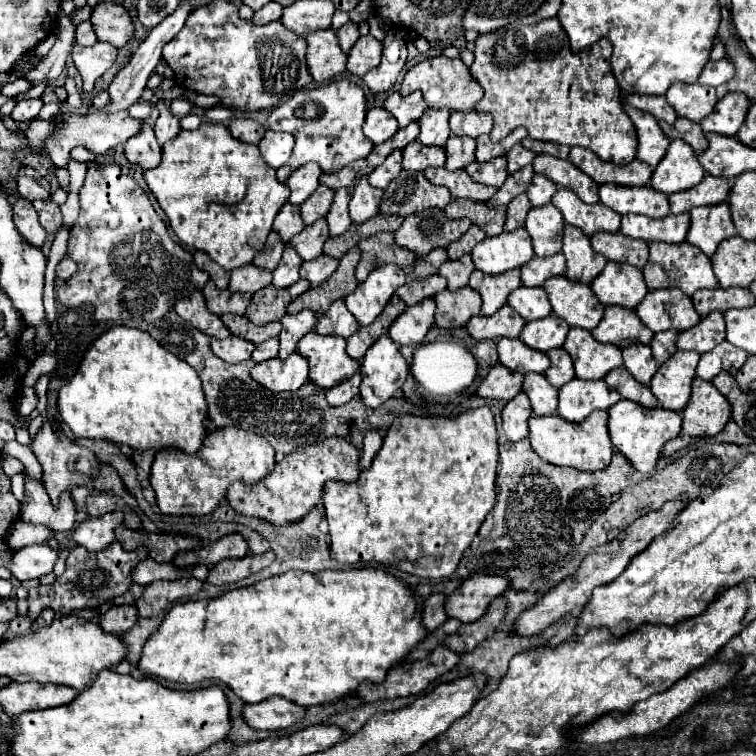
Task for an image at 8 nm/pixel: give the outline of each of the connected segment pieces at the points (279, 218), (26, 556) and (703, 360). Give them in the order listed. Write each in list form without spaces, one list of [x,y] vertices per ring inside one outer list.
[[[286,203],[286,205],[280,209],[280,213],[276,215],[274,229],[276,229],[276,233],[280,235],[282,243],[288,243],[294,235],[298,235],[298,233],[304,229],[304,223],[300,221],[300,209]]]
[[[46,543],[32,545],[32,547],[24,547],[24,549],[16,551],[8,563],[8,569],[12,571],[12,575],[18,581],[38,579],[52,571],[56,557],[58,557],[58,553],[52,551]]]
[[[726,341],[716,345],[716,349],[704,353],[700,357],[696,377],[704,381],[712,381],[720,371],[726,371],[730,375],[736,375],[738,369],[746,363],[748,353],[744,349],[734,349],[734,345],[728,345]]]

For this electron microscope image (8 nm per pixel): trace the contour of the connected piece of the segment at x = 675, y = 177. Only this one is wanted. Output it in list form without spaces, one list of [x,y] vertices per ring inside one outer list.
[[[672,141],[664,159],[654,169],[650,185],[660,193],[672,195],[696,187],[704,175],[694,149],[684,141]]]

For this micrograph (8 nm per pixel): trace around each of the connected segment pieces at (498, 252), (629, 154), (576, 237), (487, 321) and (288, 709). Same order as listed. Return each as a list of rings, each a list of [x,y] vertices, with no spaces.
[[[526,229],[500,233],[486,237],[472,249],[472,261],[478,271],[486,275],[500,275],[512,269],[520,269],[534,257],[532,241]]]
[[[546,19],[534,25],[522,25],[516,29],[496,29],[482,35],[476,41],[476,59],[470,67],[474,81],[484,89],[482,101],[476,105],[478,113],[488,113],[494,119],[494,129],[490,133],[492,141],[502,141],[514,129],[524,127],[532,139],[550,141],[568,147],[584,147],[596,153],[602,161],[612,161],[616,165],[628,165],[636,157],[636,131],[632,121],[622,109],[620,89],[608,69],[608,57],[612,55],[610,41],[598,41],[580,53],[568,49],[568,37],[560,29],[560,21]]]
[[[570,225],[564,227],[564,247],[562,253],[566,257],[566,279],[592,283],[592,279],[604,269],[604,257],[592,253],[590,239],[580,233],[580,229],[572,229]]]
[[[504,305],[504,309],[500,309],[500,313],[494,313],[492,317],[482,317],[482,315],[472,317],[472,321],[468,321],[466,325],[466,331],[474,341],[484,341],[484,339],[496,341],[498,337],[516,339],[524,323],[526,321],[510,305]]]
[[[270,697],[260,703],[245,704],[242,707],[242,719],[254,729],[288,729],[302,717],[304,709],[300,705],[292,705],[292,701],[284,701],[284,697]]]

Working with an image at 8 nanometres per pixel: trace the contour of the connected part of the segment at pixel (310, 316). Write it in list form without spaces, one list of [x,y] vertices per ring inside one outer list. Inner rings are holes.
[[[306,309],[306,311],[300,311],[300,313],[296,313],[296,315],[286,315],[286,317],[282,317],[282,333],[280,333],[280,353],[278,353],[278,357],[280,359],[286,359],[288,355],[292,355],[294,351],[296,351],[296,345],[298,345],[298,341],[306,335],[306,333],[310,333],[310,331],[314,331],[314,325],[316,325],[316,315],[310,311],[310,309]]]

